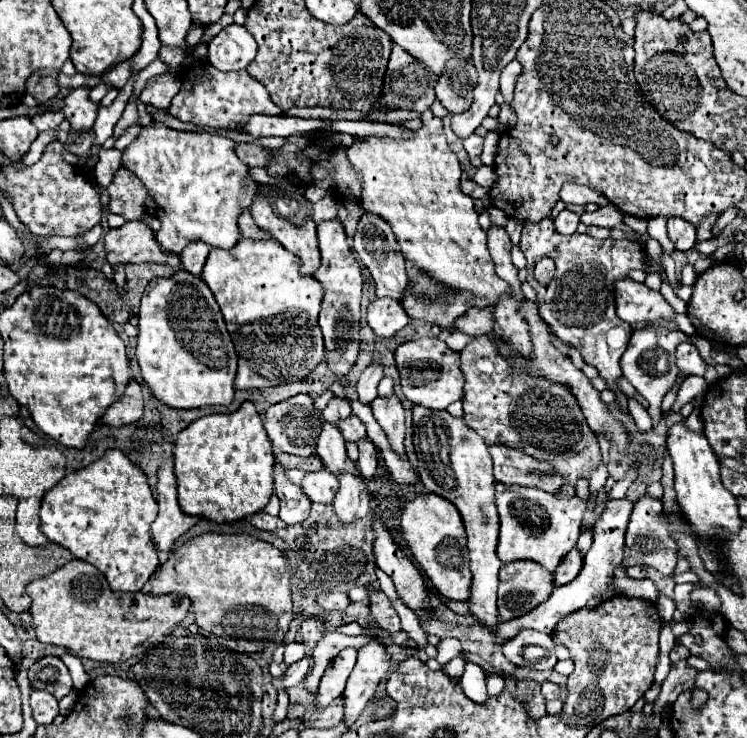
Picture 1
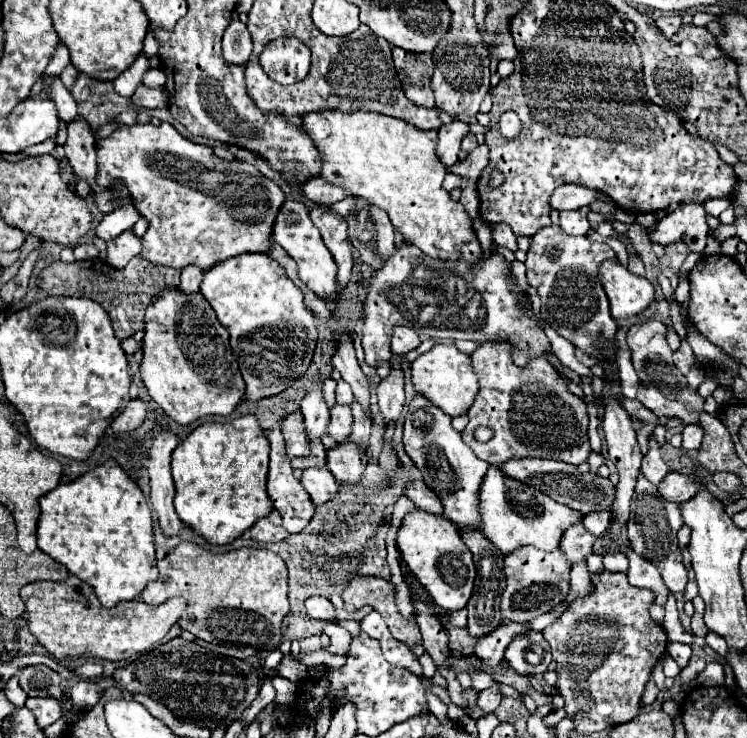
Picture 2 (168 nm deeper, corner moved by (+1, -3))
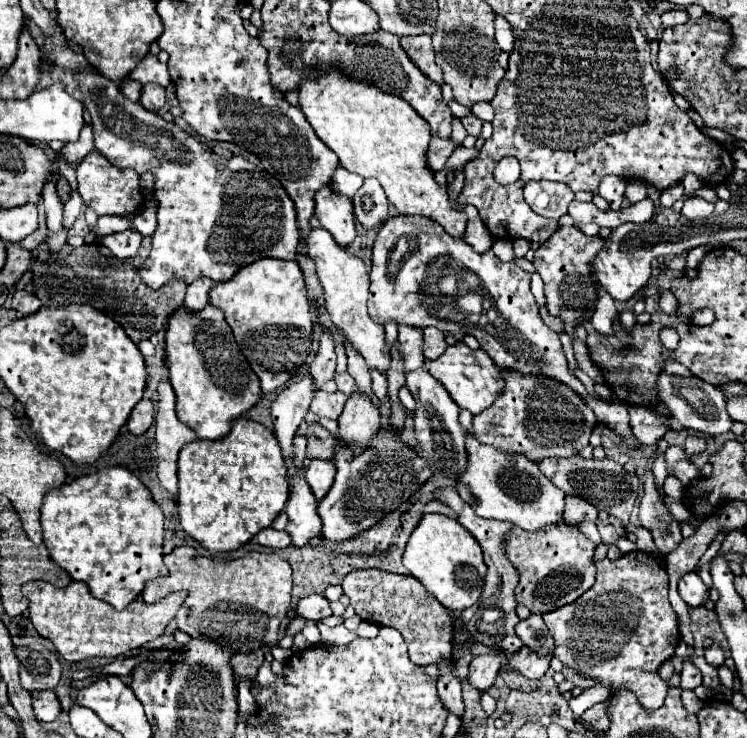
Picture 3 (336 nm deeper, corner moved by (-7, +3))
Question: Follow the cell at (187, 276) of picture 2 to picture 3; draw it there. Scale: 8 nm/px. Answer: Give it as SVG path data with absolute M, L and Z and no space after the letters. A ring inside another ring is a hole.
M198 277L196 281L192 281L188 285L186 299L184 299L186 309L188 311L200 311L202 307L206 307L206 303L208 303L208 291L210 291L212 285L214 285L214 281L210 277Z

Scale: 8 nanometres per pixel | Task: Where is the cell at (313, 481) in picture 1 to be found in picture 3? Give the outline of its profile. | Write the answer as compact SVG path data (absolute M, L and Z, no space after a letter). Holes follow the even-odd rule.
M312 459L312 463L308 465L304 477L318 501L322 501L326 497L326 493L330 491L332 483L334 483L334 475L336 475L336 465L332 461Z

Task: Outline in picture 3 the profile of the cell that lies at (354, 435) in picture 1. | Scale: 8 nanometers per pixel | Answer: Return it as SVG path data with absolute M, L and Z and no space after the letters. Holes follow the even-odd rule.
M316 391L314 399L310 403L310 411L314 411L318 417L328 417L328 419L338 419L344 405L348 401L348 395L342 395L340 391L336 393L326 393L326 391Z

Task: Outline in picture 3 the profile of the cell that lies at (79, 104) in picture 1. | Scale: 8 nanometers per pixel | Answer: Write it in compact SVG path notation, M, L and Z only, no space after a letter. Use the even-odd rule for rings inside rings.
M90 151L78 165L78 191L84 199L84 203L94 209L98 215L126 215L136 213L142 205L142 193L138 185L138 175L134 171L118 171L100 151Z

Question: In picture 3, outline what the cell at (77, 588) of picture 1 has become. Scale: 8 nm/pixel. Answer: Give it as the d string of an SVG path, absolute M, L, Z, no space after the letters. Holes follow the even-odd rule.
M30 581L22 587L30 601L30 621L34 629L50 639L56 651L66 661L82 661L88 657L118 657L154 641L160 637L168 623L176 617L180 605L186 599L184 591L170 593L158 603L146 603L140 597L134 599L126 609L116 611L112 605L96 599L88 585L82 581L72 581L68 587L60 589L46 581Z

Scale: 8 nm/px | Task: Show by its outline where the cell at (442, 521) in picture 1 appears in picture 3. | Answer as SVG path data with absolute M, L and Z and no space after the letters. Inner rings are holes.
M440 513L422 515L420 523L406 543L402 561L408 567L410 575L416 577L426 587L426 591L450 611L462 611L474 605L484 587L486 563L482 559L478 541L456 519Z

